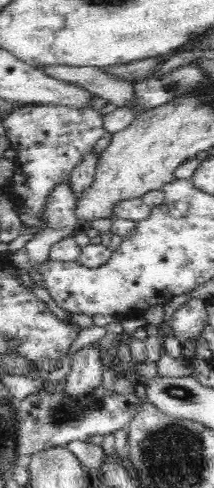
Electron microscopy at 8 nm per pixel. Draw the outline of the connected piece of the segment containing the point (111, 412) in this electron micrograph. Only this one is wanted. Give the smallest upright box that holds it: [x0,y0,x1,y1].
[17,378,141,456]

